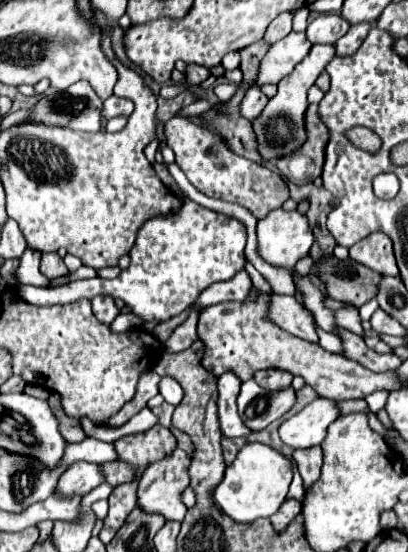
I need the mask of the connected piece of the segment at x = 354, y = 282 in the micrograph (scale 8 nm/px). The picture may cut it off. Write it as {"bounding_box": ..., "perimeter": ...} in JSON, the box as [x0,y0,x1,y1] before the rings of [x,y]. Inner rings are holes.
{"bounding_box":[319,258,381,308],"perimeter":[[[351,258],[323,260],[319,276],[325,282],[327,292],[331,294],[333,300],[347,302],[357,308],[373,300],[381,284],[381,274],[353,262]]]}

